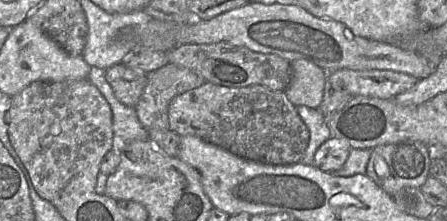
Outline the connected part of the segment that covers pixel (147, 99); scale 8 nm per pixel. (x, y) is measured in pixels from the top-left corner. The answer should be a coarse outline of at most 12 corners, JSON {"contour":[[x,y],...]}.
{"contour":[[171,63],[146,76],[134,107],[147,131],[168,129],[171,101],[203,83]]}

